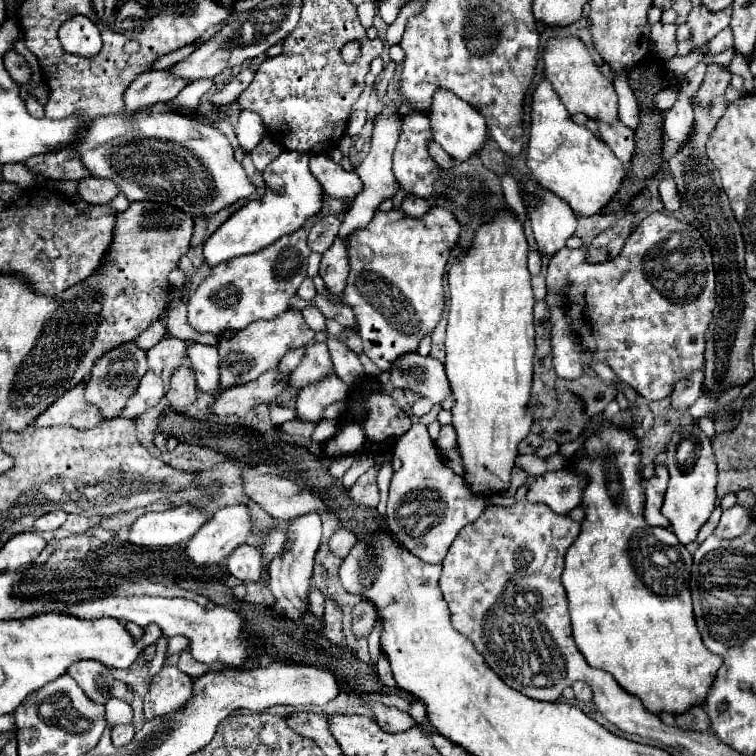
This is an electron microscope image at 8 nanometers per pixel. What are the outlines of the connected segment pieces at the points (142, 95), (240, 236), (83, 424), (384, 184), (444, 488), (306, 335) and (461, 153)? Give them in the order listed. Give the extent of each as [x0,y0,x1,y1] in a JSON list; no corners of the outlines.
[[124,69,190,111],[204,151,324,267],[36,383,102,429],[340,105,400,243],[386,423,486,563],[220,309,314,387],[428,89,488,161]]

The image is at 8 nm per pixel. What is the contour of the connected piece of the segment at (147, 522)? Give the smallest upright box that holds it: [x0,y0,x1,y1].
[128,505,206,549]

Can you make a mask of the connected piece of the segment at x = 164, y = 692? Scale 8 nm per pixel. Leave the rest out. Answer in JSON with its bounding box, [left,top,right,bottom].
[144,667,192,719]

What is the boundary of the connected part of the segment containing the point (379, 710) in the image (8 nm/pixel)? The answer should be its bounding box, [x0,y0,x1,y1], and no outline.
[366,701,416,733]

